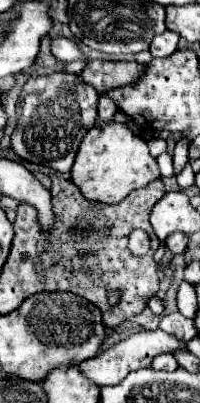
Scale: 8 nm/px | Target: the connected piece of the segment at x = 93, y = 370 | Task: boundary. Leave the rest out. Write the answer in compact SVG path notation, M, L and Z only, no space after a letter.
M155 329L155 331L139 331L123 341L119 341L117 345L113 345L111 349L105 349L101 351L99 355L95 355L93 359L87 359L79 365L79 371L89 379L93 381L95 385L103 387L103 385L117 385L125 379L125 375L129 375L131 371L137 371L141 367L149 367L151 365L151 359L155 355L161 355L161 353L171 353L175 349L181 349L179 347L179 341L175 337L171 337L169 333L161 331L161 329Z

